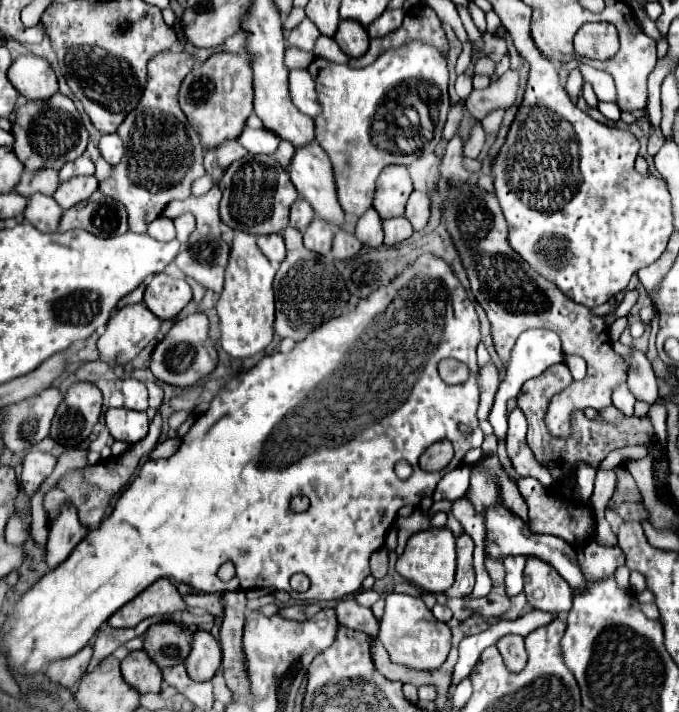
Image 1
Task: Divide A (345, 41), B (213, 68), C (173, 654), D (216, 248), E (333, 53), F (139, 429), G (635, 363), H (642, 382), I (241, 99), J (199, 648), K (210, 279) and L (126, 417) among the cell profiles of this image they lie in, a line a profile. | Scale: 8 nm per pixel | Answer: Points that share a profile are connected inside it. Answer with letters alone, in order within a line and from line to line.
A
B I
C
D K
E
F L
G H
J

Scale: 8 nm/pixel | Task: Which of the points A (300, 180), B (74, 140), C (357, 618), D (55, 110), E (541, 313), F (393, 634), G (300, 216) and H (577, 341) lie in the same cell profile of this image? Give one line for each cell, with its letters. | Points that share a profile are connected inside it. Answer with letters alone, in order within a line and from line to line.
A
B D
C
E H
F
G

